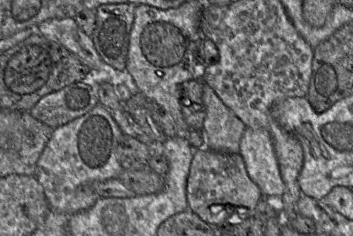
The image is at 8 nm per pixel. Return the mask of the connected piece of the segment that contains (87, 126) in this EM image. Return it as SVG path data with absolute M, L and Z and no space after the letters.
M99 103L83 116L53 130L35 171L51 210L73 215L95 204L99 197L92 184L118 178L124 170L117 159L117 146L122 135L111 111Z

